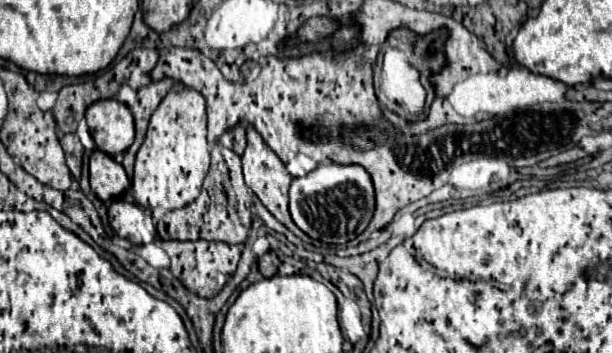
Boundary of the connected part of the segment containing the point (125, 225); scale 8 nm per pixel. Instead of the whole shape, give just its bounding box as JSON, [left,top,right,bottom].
[109,200,157,244]

